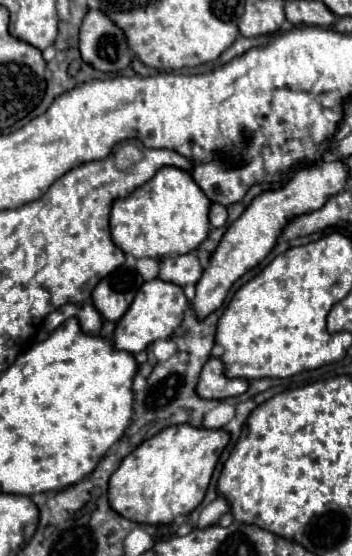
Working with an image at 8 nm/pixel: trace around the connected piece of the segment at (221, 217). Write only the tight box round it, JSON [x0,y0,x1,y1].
[209,204,227,228]

